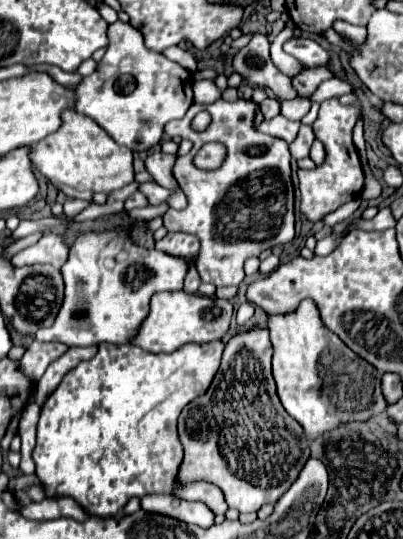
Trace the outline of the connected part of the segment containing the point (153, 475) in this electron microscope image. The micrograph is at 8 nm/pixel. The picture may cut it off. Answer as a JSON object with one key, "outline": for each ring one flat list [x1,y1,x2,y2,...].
{"outline":[[210,342,210,344,186,344,182,346,180,350,172,352,172,354,152,354,152,352,146,352,134,344,124,344,124,346,110,346,110,344,102,344,98,346,98,354,92,358,92,360,86,360,86,362,80,362,76,368,72,368,60,382,60,386,48,396,48,400,44,402,44,408,42,408,42,414,40,414,40,422,38,422,37,436,38,442,36,442,36,448,32,452,32,458,34,458,34,464,36,464,36,474,40,478,40,482,44,484,46,488,46,494,48,496,72,496,82,508,86,508,90,514,96,514,96,516,114,516,118,514,126,502,132,498,132,496,144,496,144,494,154,494,154,492,160,492,160,494,174,494,174,496,180,496,184,500,200,500,204,502,220,520,226,512,226,502,224,502,224,496,222,492,208,484,208,482,192,482,190,486,182,486,182,488,174,488,174,482,176,482,176,472,178,472,178,466,182,462,182,444,178,440,178,432,176,432,176,420,182,412,182,408,196,396,200,396,212,382,216,370,218,370,218,364,220,364,220,356,222,356,222,350,224,350,224,344,222,342]]}

